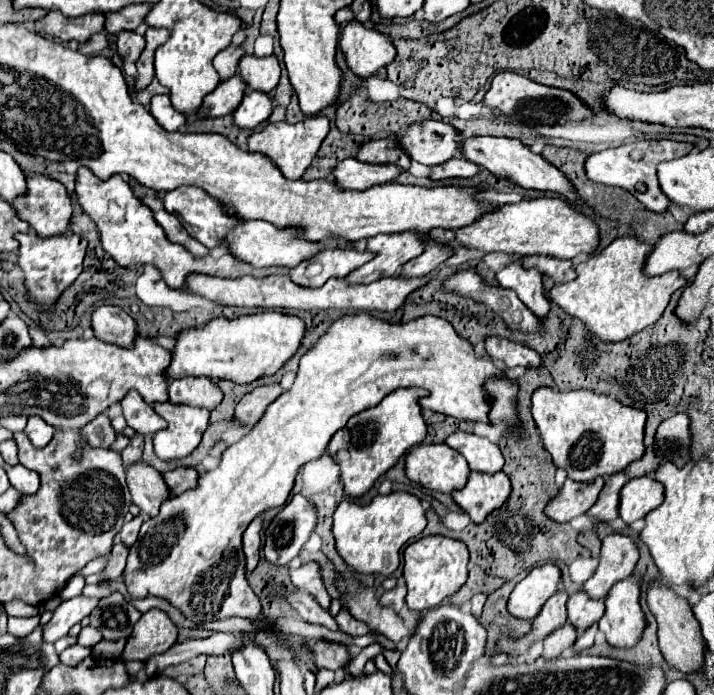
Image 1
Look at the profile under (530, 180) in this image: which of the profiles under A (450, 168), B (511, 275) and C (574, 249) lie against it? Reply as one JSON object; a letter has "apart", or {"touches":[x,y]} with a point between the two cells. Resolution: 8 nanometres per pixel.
{"A":{"touches":[469,161]},"B":"apart","C":{"touches":[567,199]}}

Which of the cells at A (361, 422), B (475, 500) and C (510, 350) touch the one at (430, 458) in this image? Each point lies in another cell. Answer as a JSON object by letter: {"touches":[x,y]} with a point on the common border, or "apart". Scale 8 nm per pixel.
{"A":{"touches":[413,447]},"B":{"touches":[463,485]},"C":"apart"}

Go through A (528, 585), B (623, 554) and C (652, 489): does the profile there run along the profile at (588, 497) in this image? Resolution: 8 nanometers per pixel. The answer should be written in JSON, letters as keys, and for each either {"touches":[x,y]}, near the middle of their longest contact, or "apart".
{"A":"apart","B":"apart","C":"apart"}

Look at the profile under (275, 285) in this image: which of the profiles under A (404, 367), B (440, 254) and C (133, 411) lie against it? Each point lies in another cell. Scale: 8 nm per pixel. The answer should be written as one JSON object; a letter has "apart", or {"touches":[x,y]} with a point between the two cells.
{"A":{"touches":[357,312]},"B":{"touches":[413,276]},"C":"apart"}

